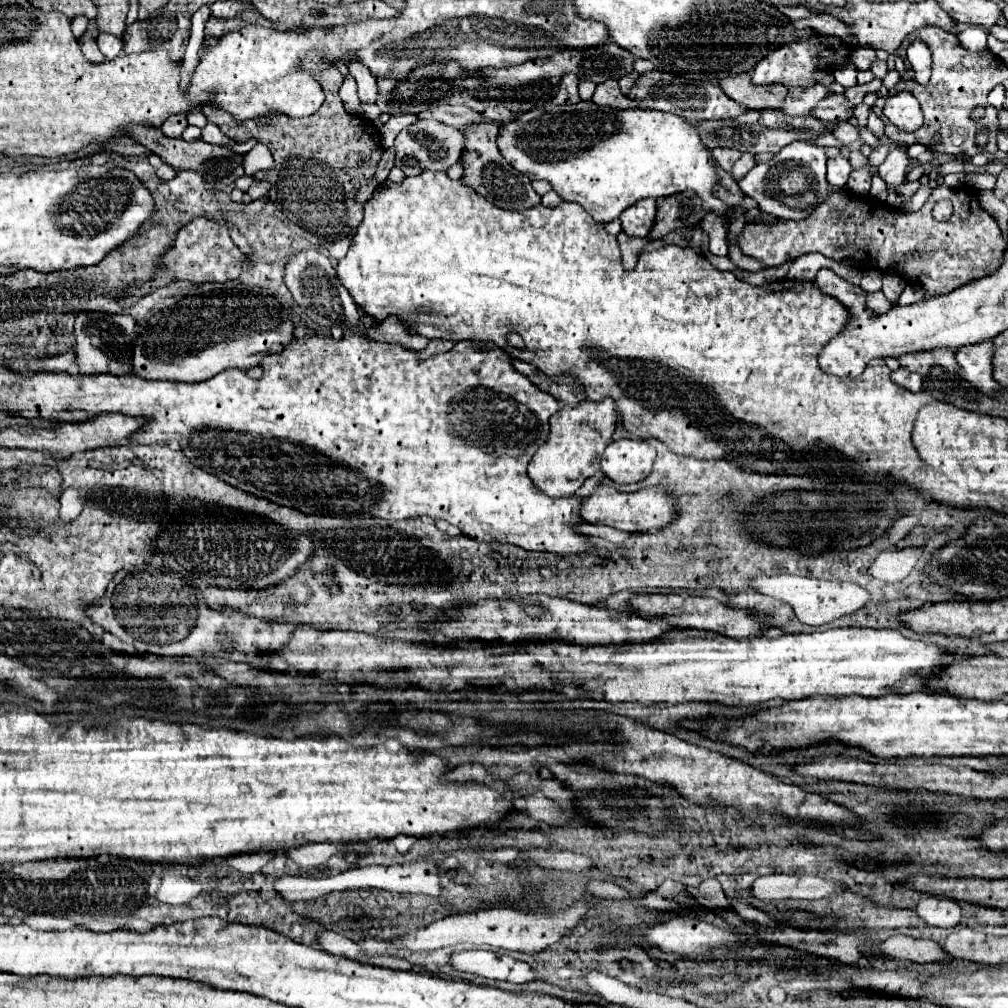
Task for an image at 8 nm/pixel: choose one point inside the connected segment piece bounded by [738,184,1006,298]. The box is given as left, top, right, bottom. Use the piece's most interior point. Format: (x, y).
(939, 257)

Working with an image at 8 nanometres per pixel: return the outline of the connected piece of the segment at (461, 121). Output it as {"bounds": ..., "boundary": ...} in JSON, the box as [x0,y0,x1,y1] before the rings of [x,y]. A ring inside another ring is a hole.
{"bounds":[418,106,490,130],"boundary":[[[436,106],[436,108],[428,108],[428,110],[420,112],[418,118],[442,120],[444,124],[454,126],[454,128],[458,128],[458,130],[466,128],[466,126],[472,124],[472,122],[490,122],[486,116],[470,112],[470,108],[466,108],[466,106]]]}

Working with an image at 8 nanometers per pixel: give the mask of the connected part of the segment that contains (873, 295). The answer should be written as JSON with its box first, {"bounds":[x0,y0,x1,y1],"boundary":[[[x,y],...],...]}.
{"bounds":[868,292,890,312],"boundary":[[[870,292],[868,294],[868,308],[876,310],[876,312],[886,312],[886,310],[890,310],[890,302],[884,298],[882,292]]]}

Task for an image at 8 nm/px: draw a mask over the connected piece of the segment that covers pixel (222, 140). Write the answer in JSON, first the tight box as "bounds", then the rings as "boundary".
{"bounds":[201,123,235,146],"boundary":[[[208,123],[201,129],[201,137],[205,142],[218,146],[231,146],[235,143],[232,139],[223,135],[221,130],[212,123]]]}

